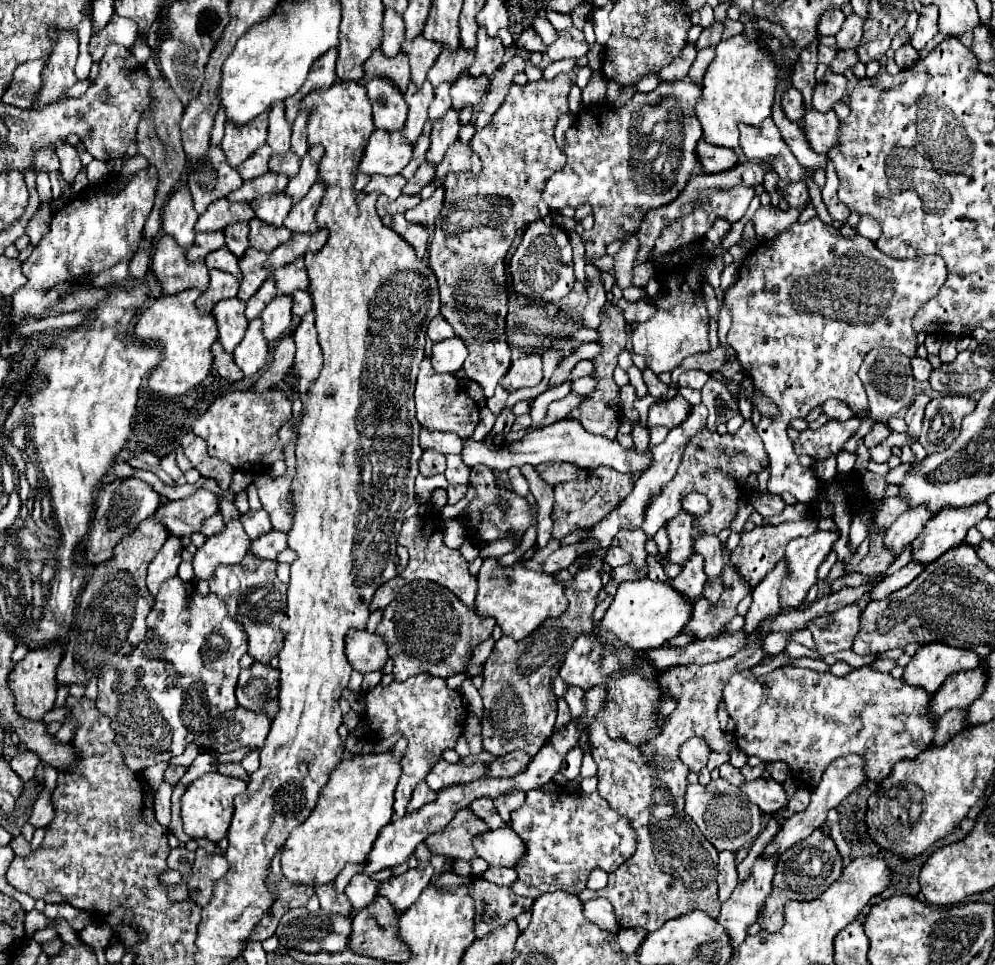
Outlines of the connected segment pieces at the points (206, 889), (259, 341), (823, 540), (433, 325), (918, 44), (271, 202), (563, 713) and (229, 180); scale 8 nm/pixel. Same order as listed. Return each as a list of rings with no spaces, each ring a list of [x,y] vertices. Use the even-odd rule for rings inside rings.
[[[196,849],[194,869],[192,869],[192,875],[186,879],[190,899],[194,899],[198,905],[206,907],[206,903],[212,897],[216,879],[226,875],[226,871],[228,871],[228,863],[222,855],[210,855],[204,849]]]
[[[254,319],[248,323],[248,331],[242,343],[234,349],[234,361],[242,369],[244,377],[254,377],[268,359],[268,343],[262,335],[262,321]]]
[[[840,529],[834,531],[816,531],[808,537],[792,539],[786,547],[786,559],[790,567],[790,575],[784,579],[784,587],[780,593],[780,607],[800,607],[804,597],[812,585],[818,581],[818,567],[832,551],[834,541],[838,541]]]
[[[436,315],[436,317],[430,321],[430,327],[428,327],[428,337],[430,337],[432,341],[450,339],[450,337],[454,337],[454,329],[446,323],[446,319],[442,319],[442,315]]]
[[[926,5],[920,11],[920,19],[918,19],[918,29],[912,35],[912,47],[916,51],[922,51],[926,47],[926,43],[930,39],[934,39],[934,35],[938,33],[938,7],[934,5]]]
[[[282,193],[282,195],[264,195],[254,201],[250,201],[250,207],[256,213],[256,219],[270,223],[274,227],[280,227],[290,213],[292,201]]]
[[[560,697],[560,699],[558,699],[558,719],[556,719],[556,729],[562,727],[562,725],[566,725],[570,719],[572,719],[570,707],[568,707],[568,703]]]
[[[212,145],[208,155],[192,167],[188,175],[188,185],[196,213],[202,215],[212,201],[236,191],[242,185],[242,177],[234,167],[228,165],[224,151]]]

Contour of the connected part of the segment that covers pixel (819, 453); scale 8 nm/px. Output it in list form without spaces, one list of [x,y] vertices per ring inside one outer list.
[[[852,417],[848,421],[830,419],[816,431],[812,431],[812,429],[802,431],[800,437],[794,441],[794,449],[796,449],[796,453],[808,453],[816,461],[826,459],[826,457],[842,451],[844,443],[848,441],[850,435],[856,433],[858,425],[860,425],[860,419],[856,419],[856,417]]]

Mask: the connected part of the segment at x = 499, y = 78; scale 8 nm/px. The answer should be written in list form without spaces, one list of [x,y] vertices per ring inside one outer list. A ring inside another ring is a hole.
[[[514,55],[508,63],[504,63],[494,73],[494,79],[490,81],[490,89],[488,89],[488,93],[484,97],[484,103],[480,105],[480,111],[478,111],[476,121],[474,121],[474,129],[476,131],[480,131],[482,127],[486,127],[490,123],[494,113],[498,111],[498,107],[502,107],[502,103],[506,99],[508,89],[514,83],[514,75],[522,73],[524,67],[526,67],[526,59],[520,57],[520,55]]]

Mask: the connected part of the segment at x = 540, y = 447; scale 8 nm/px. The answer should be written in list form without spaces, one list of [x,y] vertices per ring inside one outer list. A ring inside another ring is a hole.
[[[564,419],[564,421],[556,421],[548,427],[536,429],[526,433],[520,441],[508,445],[502,451],[494,451],[494,447],[486,447],[484,443],[476,443],[474,439],[466,439],[464,441],[464,451],[462,451],[462,459],[466,465],[476,467],[476,465],[486,465],[490,469],[502,471],[502,469],[510,469],[510,467],[520,467],[524,463],[530,465],[538,465],[538,463],[548,463],[548,461],[568,461],[574,463],[578,467],[600,467],[600,465],[608,465],[620,473],[642,473],[646,471],[646,467],[650,467],[650,459],[652,459],[652,451],[640,453],[636,447],[622,447],[618,439],[610,441],[604,439],[602,435],[592,435],[588,433],[582,423],[578,423],[578,419]]]

